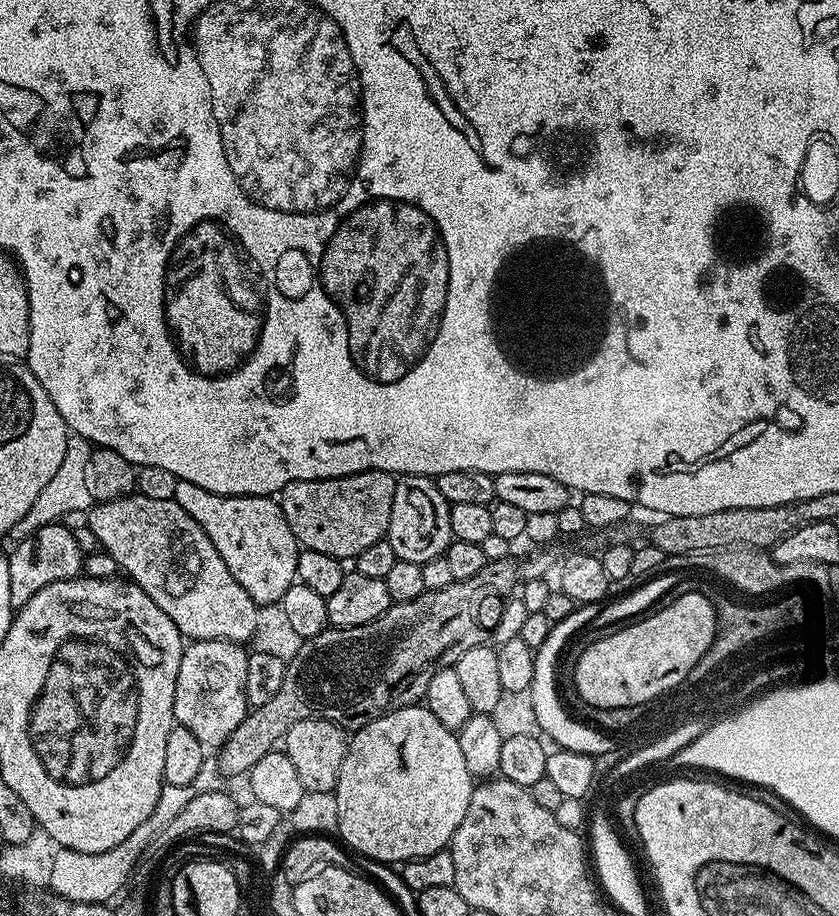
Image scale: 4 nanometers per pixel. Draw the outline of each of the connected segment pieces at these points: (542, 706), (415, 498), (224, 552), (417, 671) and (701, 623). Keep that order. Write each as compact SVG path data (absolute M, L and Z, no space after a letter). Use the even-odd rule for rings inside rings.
M590 603L584 604L568 615L566 618L553 623L552 630L550 634L546 636L546 640L542 642L542 646L536 648L535 651L535 660L534 660L534 675L531 678L531 686L529 692L531 694L531 701L534 705L534 715L537 717L538 726L541 733L551 742L554 742L553 745L556 745L559 748L564 748L570 750L572 753L584 753L587 756L598 757L604 753L611 753L615 751L616 745L614 745L613 740L609 737L609 733L602 731L601 729L595 728L593 725L574 717L569 709L565 706L565 703L562 701L561 691L558 687L558 675L557 669L561 661L563 652L566 650L569 642L584 628L588 625L591 625L598 616L601 610L601 603Z
M400 476L394 486L394 506L390 506L390 526L386 537L390 546L394 546L396 559L421 565L443 556L444 551L454 539L450 530L449 507L446 498L442 498L442 494L438 494L438 486L433 477Z
M176 480L174 486L176 504L202 526L210 542L214 542L214 550L218 550L222 562L226 562L226 570L234 574L238 586L250 594L257 606L279 605L286 590L297 583L298 566L298 545L286 522L286 514L282 514L279 499L272 496L219 496L185 480Z
M511 559L491 561L490 566L474 574L474 578L455 580L450 586L442 586L442 590L426 590L410 602L393 602L381 616L374 618L374 622L349 628L329 626L313 640L303 641L296 657L287 661L286 678L282 678L278 694L274 694L274 698L270 698L266 706L251 709L230 734L228 741L220 745L218 767L223 775L228 778L243 777L252 769L254 762L258 762L258 758L273 751L283 741L294 722L310 719L333 720L345 730L355 730L364 727L371 720L385 716L395 708L419 705L425 699L427 686L437 669L455 666L468 650L483 645L490 634L495 633L505 603L518 584L518 568L512 563Z
M687 590L673 595L668 602L665 608L657 607L651 614L641 615L633 625L626 625L616 634L601 638L586 647L578 658L574 677L577 694L586 703L594 707L615 704L617 708L636 710L640 708L641 700L647 701L651 697L659 701L665 694L671 693L690 674L690 670L698 666L698 658L710 650L716 637L716 609L701 593Z

